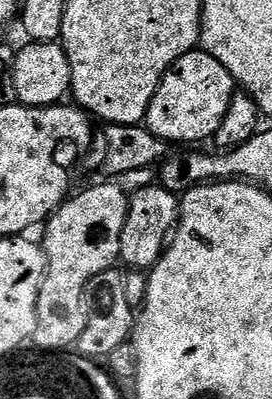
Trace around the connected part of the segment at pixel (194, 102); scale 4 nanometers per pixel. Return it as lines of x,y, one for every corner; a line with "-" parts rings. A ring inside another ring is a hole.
201,51
189,53
176,59
174,66
164,75
164,79
152,99
150,109
146,112
145,128
167,143
173,143
173,141
209,142
216,135
216,131
220,131
220,123
224,123
224,117
235,92
236,82
224,67
224,63
212,59
212,55

